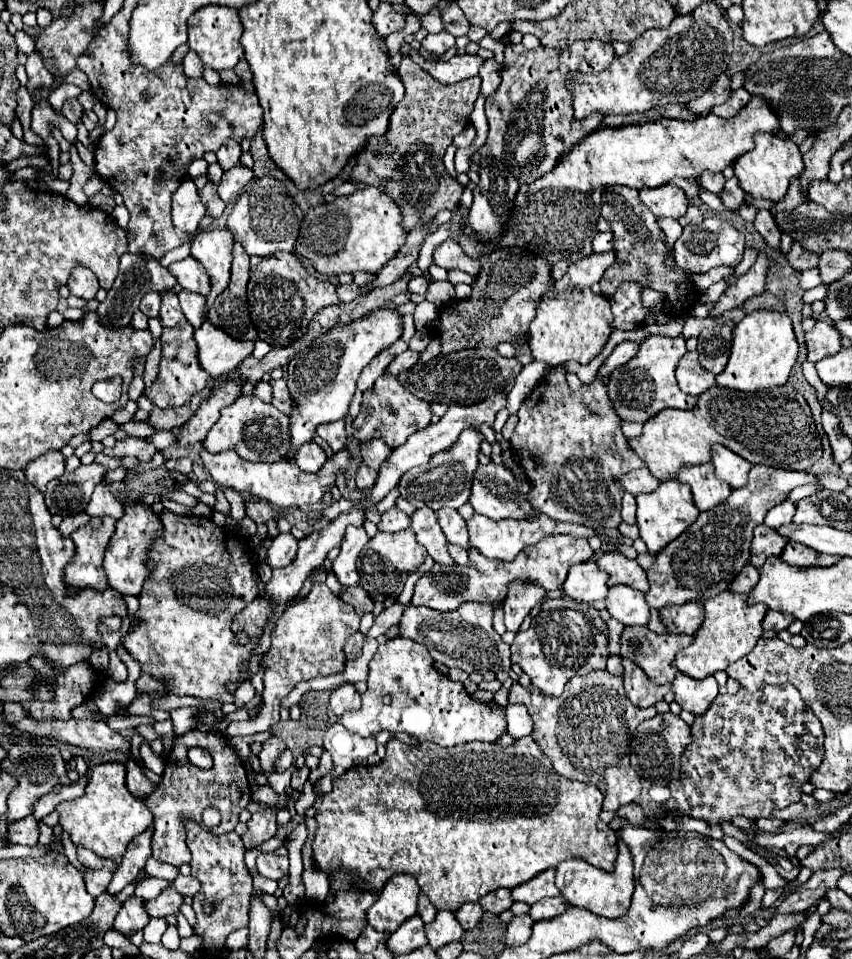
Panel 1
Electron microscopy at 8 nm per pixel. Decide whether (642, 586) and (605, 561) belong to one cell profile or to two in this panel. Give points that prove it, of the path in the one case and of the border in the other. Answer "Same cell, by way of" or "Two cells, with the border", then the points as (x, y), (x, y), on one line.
Same cell, by way of (624, 576)

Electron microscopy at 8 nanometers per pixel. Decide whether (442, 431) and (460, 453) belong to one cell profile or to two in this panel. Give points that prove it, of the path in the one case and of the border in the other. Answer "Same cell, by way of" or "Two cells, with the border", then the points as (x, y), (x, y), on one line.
Two cells, with the border (397, 486), (405, 472), (414, 467), (426, 466), (433, 454), (438, 454), (452, 448), (461, 432), (472, 427), (479, 429)

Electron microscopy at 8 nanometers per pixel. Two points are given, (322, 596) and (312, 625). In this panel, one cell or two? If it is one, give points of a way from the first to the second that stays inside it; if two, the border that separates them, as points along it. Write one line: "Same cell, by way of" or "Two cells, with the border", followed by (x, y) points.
Same cell, by way of (318, 611)

